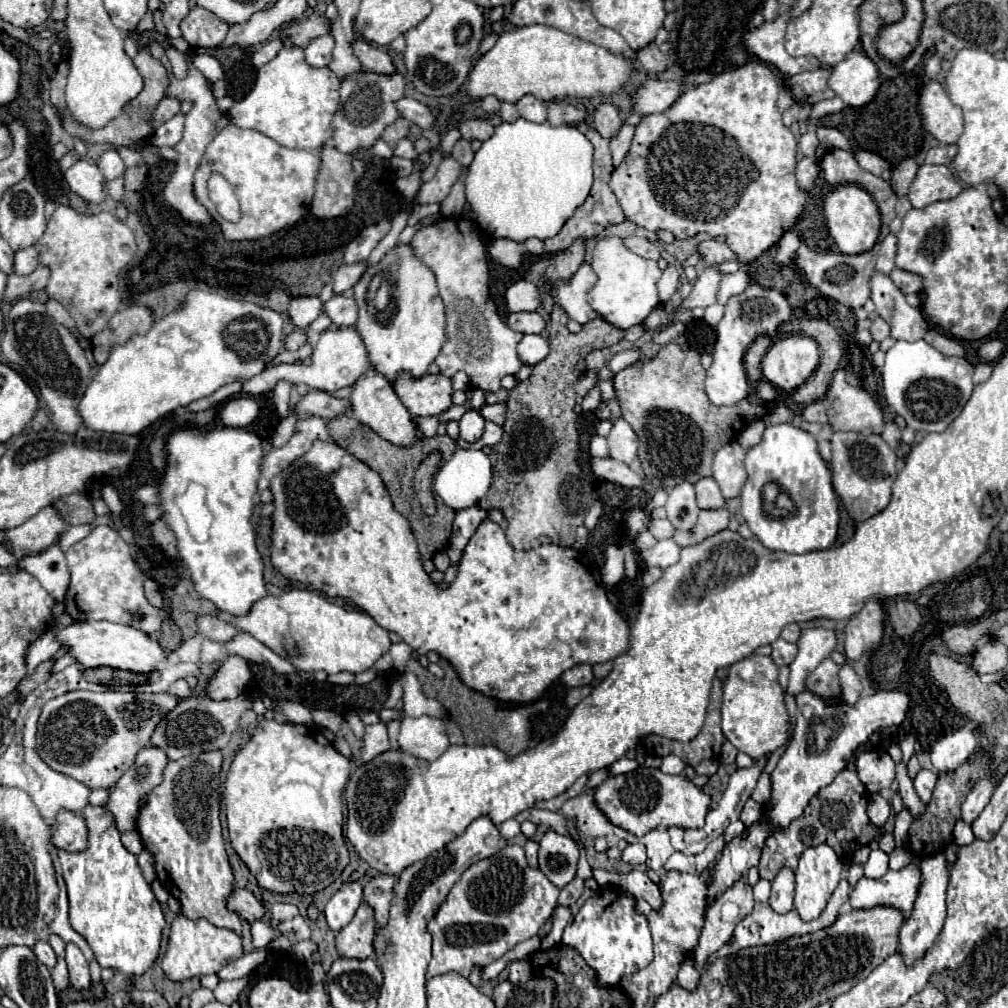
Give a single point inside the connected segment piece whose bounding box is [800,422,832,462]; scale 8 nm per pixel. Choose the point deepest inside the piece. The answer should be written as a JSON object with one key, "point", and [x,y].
{"point":[822,432]}

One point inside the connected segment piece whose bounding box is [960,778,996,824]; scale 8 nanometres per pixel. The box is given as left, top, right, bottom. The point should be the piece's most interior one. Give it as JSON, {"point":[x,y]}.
{"point":[982,792]}

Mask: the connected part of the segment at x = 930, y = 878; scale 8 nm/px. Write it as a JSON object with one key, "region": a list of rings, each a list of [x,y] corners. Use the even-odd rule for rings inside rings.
{"region":[[[934,854],[934,856],[924,858],[922,860],[922,886],[920,886],[914,910],[900,928],[900,948],[898,948],[898,952],[904,958],[904,962],[908,962],[908,966],[912,966],[912,962],[920,960],[934,946],[934,940],[938,938],[938,934],[944,926],[946,886],[948,886],[948,866],[946,866],[946,860],[944,860],[944,854]]]}

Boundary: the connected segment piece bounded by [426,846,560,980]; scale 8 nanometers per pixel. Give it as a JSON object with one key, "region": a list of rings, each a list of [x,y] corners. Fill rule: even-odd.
{"region":[[[506,846],[504,852],[472,864],[462,874],[462,878],[452,886],[452,890],[448,892],[448,898],[440,904],[438,912],[428,922],[428,932],[432,934],[432,960],[426,970],[426,978],[430,980],[434,976],[442,976],[448,972],[456,972],[468,978],[472,968],[476,966],[486,968],[490,962],[510,952],[518,942],[524,942],[536,936],[542,924],[556,910],[558,892],[560,890],[552,886],[552,882],[540,870],[528,868],[524,850],[520,846]]]}

